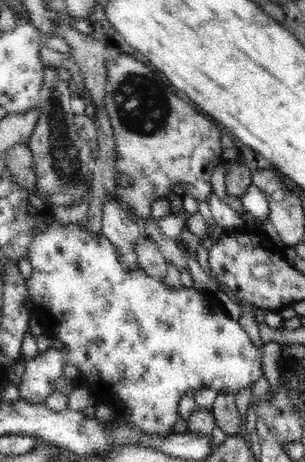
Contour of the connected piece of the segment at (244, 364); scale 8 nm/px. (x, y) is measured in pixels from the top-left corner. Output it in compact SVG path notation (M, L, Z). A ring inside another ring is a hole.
M53 221L47 230L31 239L29 247L27 258L32 264L33 273L27 279L28 294L34 305L43 309L44 317L41 318L41 321L45 328L49 327L48 333L52 337L60 339L66 345L66 348L59 350L50 347L46 352L33 357L26 363L24 374L18 386L20 398L23 398L23 400L43 403L47 396L55 390L57 379L63 375L63 363L67 361L77 367L80 374L87 377L93 402L109 404L109 406L119 411L127 410L128 417L125 419L125 423L134 427L139 434L149 434L149 436L155 434L155 436L165 437L169 434L175 434L173 431L174 425L177 419L181 418L178 413L179 398L182 398L188 389L196 390L201 389L201 387L210 387L216 389L220 394L232 393L237 395L241 389L251 387L263 377L265 371L263 371L263 361L261 360L261 357L263 357L261 348L251 342L248 333L238 321L233 320L223 311L217 311L217 307L213 308L209 305L209 302L203 299L203 295L199 295L199 292L193 287L190 289L185 287L169 289L165 286L164 279L151 278L141 267L135 272L127 270L127 267L120 263L113 244L105 236L95 236L87 230L83 230L81 223L61 226L58 222Z

